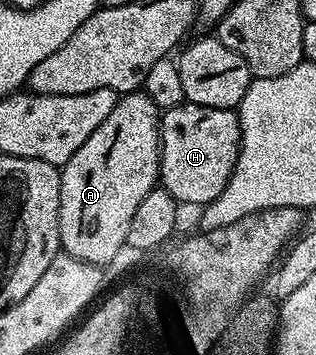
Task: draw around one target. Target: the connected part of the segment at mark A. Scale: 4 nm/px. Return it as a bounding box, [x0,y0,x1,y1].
[58,91,160,267]

